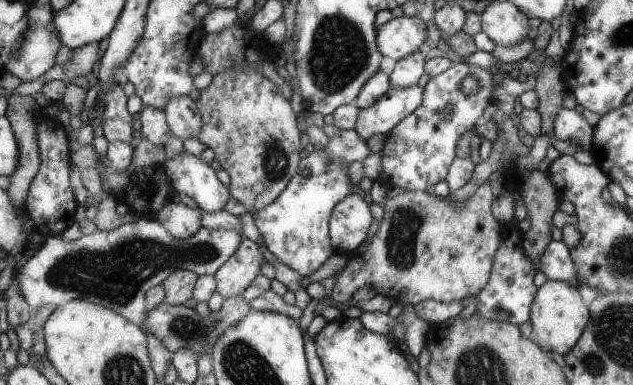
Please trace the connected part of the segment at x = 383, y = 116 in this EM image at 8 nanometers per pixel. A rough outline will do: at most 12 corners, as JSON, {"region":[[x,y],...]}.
{"region":[[417,85],[391,88],[359,109],[355,132],[365,142],[389,134],[423,98]]}

